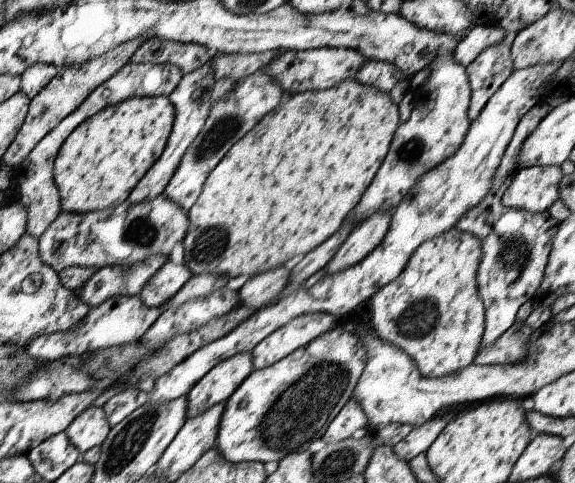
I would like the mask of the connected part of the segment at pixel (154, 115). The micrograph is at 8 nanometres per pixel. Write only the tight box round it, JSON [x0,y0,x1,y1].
[53,96,175,213]

